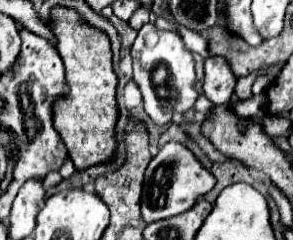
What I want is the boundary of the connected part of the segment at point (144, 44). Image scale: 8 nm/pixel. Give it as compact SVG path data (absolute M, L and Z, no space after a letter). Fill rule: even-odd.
M148 22L138 30L138 38L132 44L130 54L134 64L134 82L142 90L144 110L154 120L154 124L170 124L176 114L182 114L194 106L194 100L198 96L194 90L194 82L196 82L194 58L192 52L184 48L180 34L170 30L158 30L154 24ZM158 66L166 68L166 78L162 84L156 84L154 80L154 70Z

